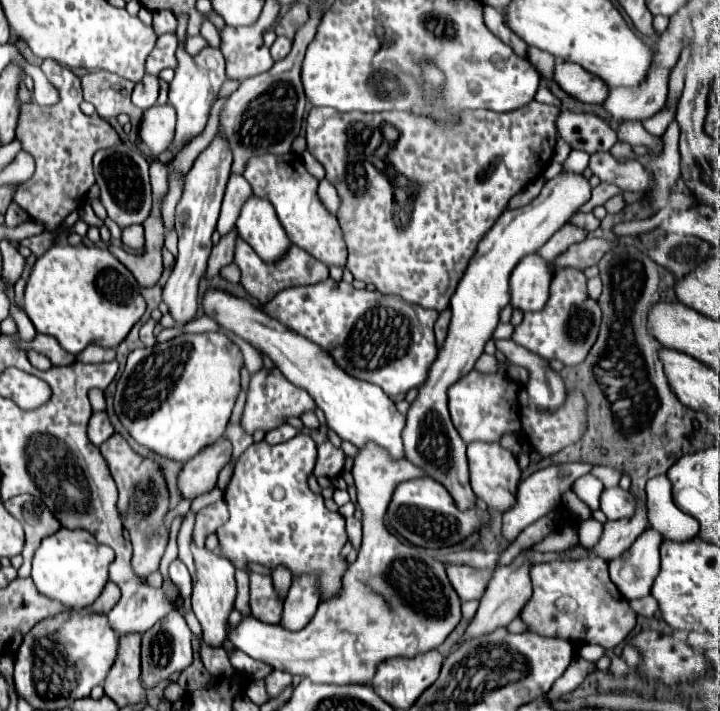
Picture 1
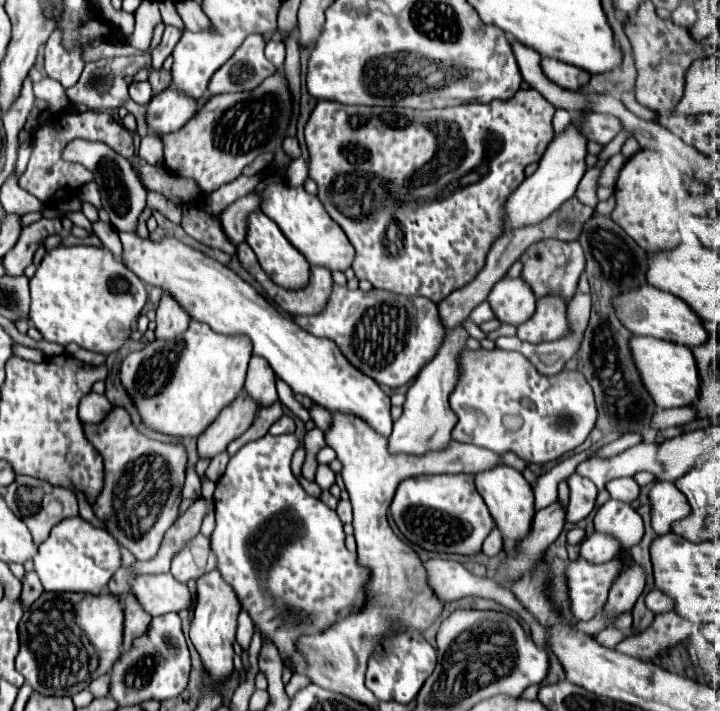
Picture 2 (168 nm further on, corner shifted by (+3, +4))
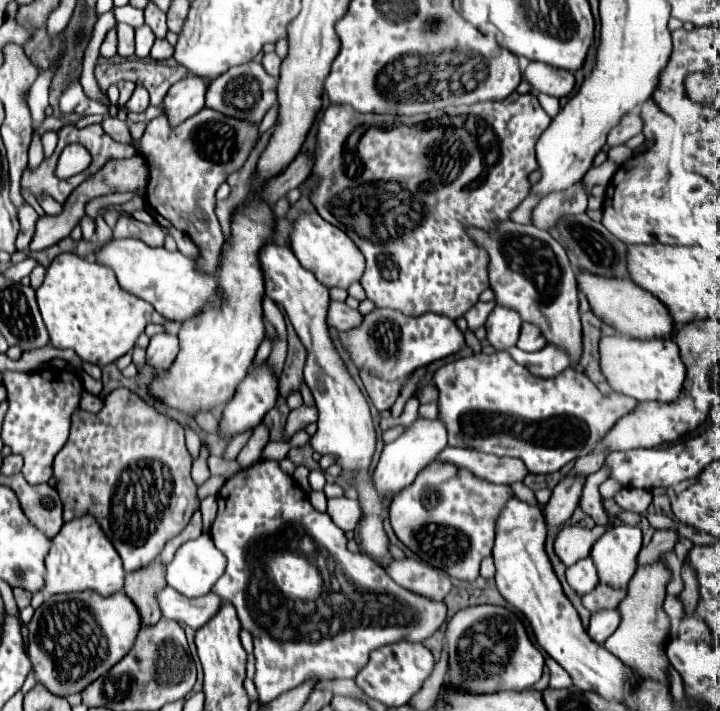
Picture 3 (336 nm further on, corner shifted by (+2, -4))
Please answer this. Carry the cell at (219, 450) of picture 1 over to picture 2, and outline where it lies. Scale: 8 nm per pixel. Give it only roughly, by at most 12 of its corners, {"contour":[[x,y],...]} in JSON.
{"contour":[[241,392],[197,438],[215,458],[251,426],[257,404]]}

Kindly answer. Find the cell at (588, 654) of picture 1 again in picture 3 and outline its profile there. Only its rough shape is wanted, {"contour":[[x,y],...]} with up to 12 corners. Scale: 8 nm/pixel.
{"contour":[[670,568],[636,570],[604,648],[636,680],[670,686],[662,610]]}

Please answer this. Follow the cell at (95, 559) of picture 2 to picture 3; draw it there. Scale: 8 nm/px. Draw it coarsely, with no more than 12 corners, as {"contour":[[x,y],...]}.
{"contour":[[94,516],[66,522],[46,558],[48,594],[124,586]]}

